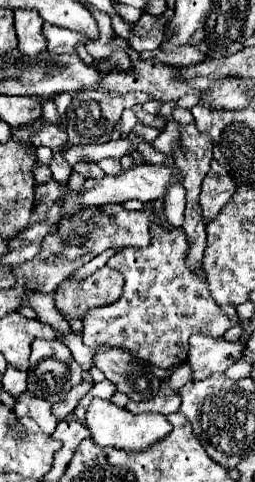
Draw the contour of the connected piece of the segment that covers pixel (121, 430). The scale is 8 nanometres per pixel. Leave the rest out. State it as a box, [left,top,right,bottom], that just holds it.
[85,399,173,451]

